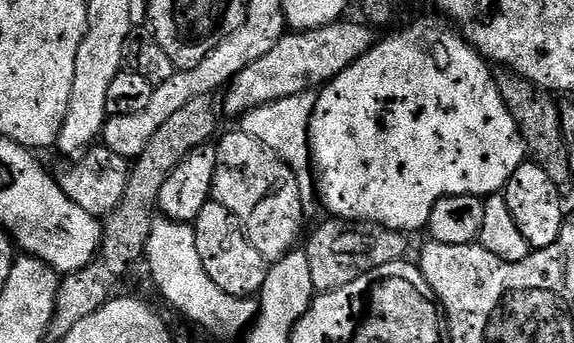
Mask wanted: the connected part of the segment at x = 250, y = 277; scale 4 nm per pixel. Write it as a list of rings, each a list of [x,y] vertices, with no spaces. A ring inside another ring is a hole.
[[[211,201],[204,205],[204,209],[200,209],[192,226],[196,233],[196,250],[200,253],[200,261],[214,284],[220,285],[226,295],[237,299],[257,296],[268,277],[271,264],[260,257],[260,252],[252,245],[252,241],[248,241],[238,218],[228,213],[224,205]]]

